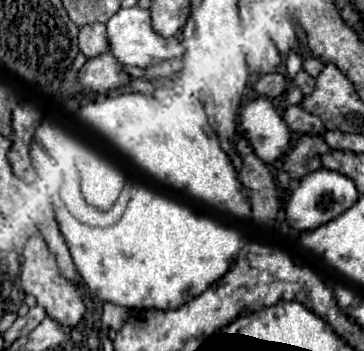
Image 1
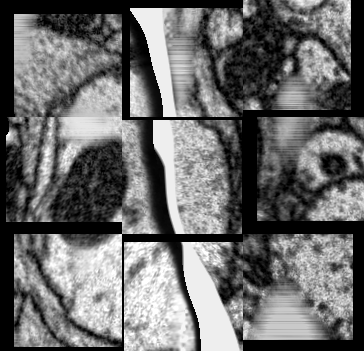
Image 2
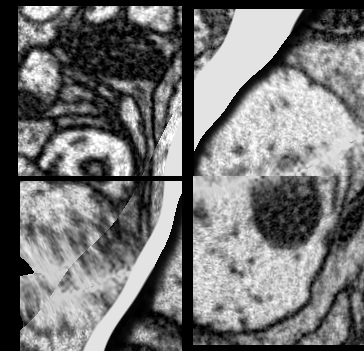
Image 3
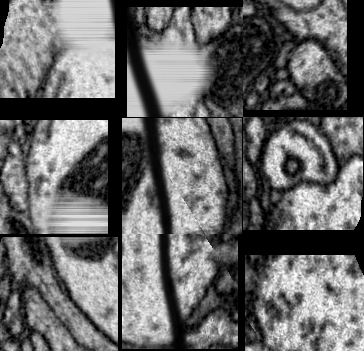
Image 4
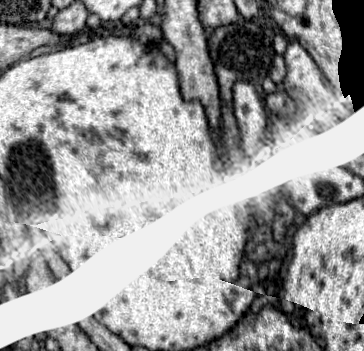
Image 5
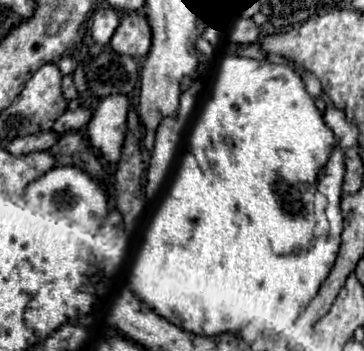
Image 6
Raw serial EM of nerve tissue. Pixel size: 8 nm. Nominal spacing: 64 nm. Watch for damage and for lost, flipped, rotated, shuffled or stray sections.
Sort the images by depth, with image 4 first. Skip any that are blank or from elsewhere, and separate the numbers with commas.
4, 3, 2, 5, 6, 1

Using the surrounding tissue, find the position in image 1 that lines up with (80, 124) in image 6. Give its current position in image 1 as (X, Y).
(297, 128)

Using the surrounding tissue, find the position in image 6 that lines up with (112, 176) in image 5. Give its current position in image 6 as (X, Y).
(201, 172)

